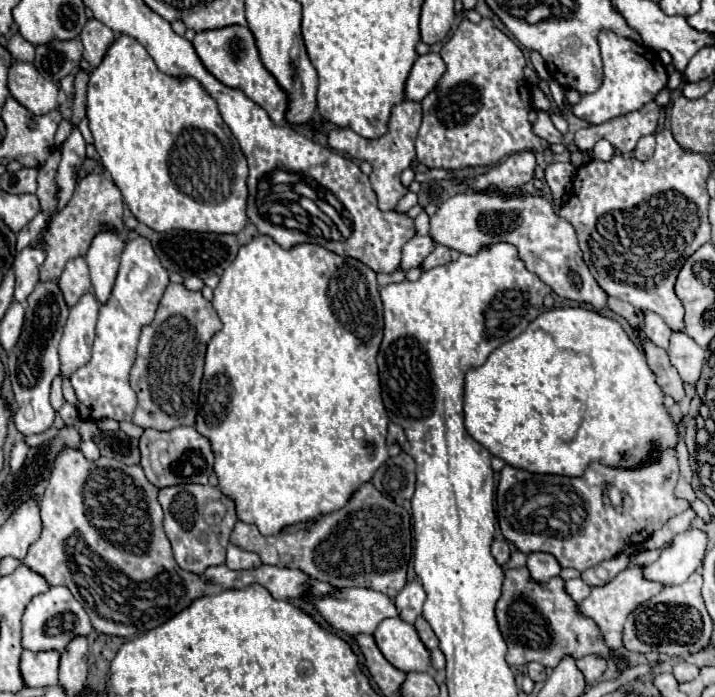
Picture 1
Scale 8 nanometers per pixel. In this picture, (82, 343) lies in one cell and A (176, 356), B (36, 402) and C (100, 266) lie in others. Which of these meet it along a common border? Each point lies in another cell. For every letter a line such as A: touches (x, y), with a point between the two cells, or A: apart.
A: apart
B: touches (59, 342)
C: touches (95, 297)

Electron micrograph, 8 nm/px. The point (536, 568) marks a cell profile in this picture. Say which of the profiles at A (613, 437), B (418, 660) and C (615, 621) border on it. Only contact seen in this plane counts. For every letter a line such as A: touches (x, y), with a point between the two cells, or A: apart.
A: apart
B: apart
C: apart

